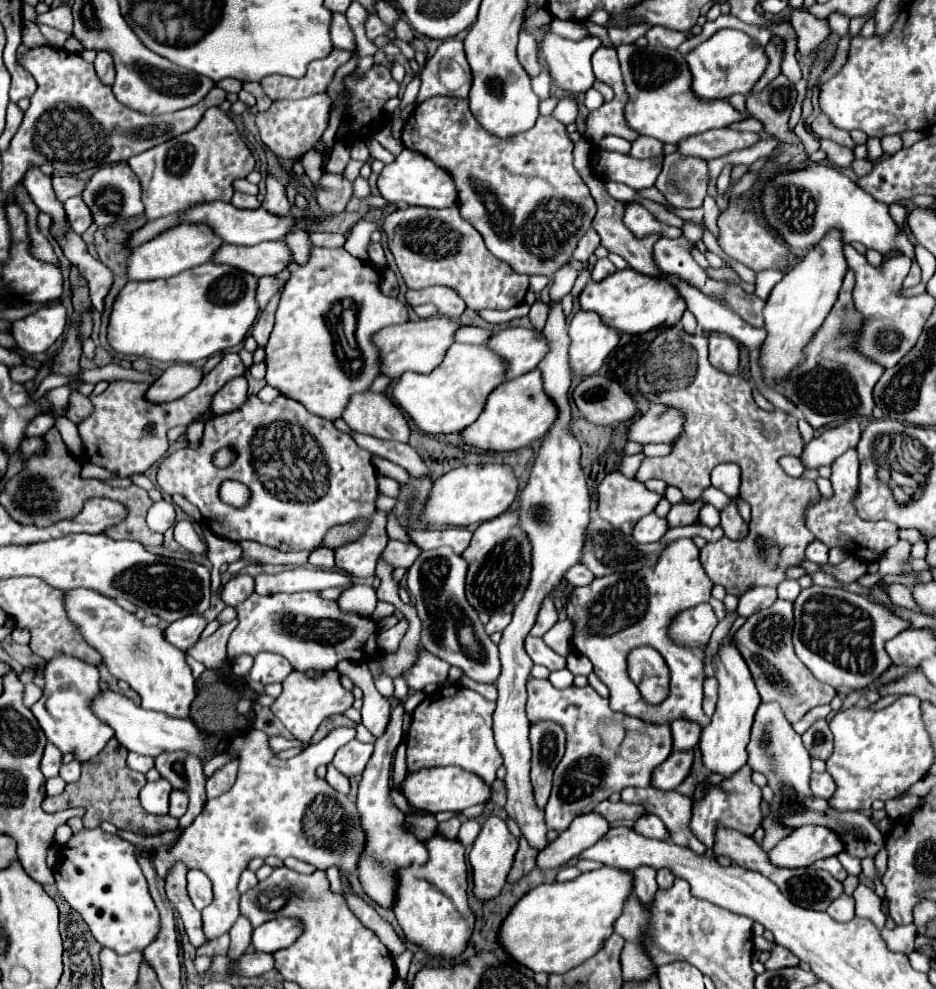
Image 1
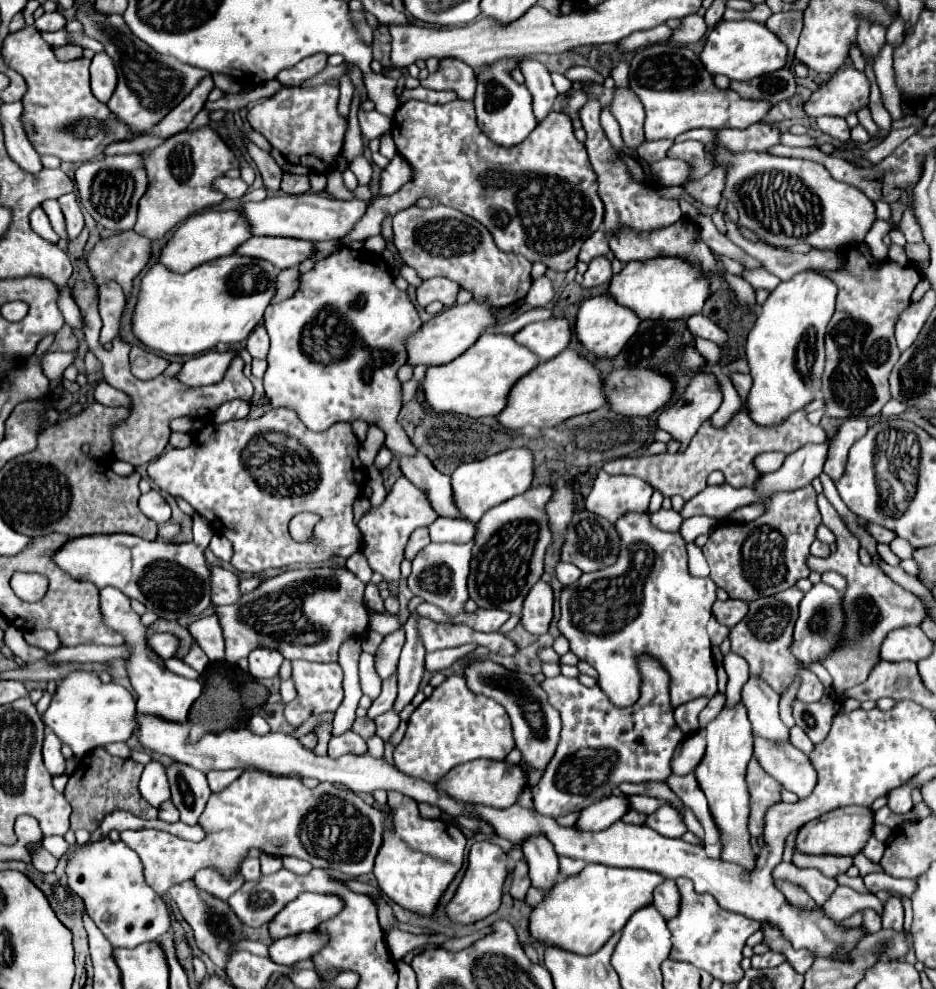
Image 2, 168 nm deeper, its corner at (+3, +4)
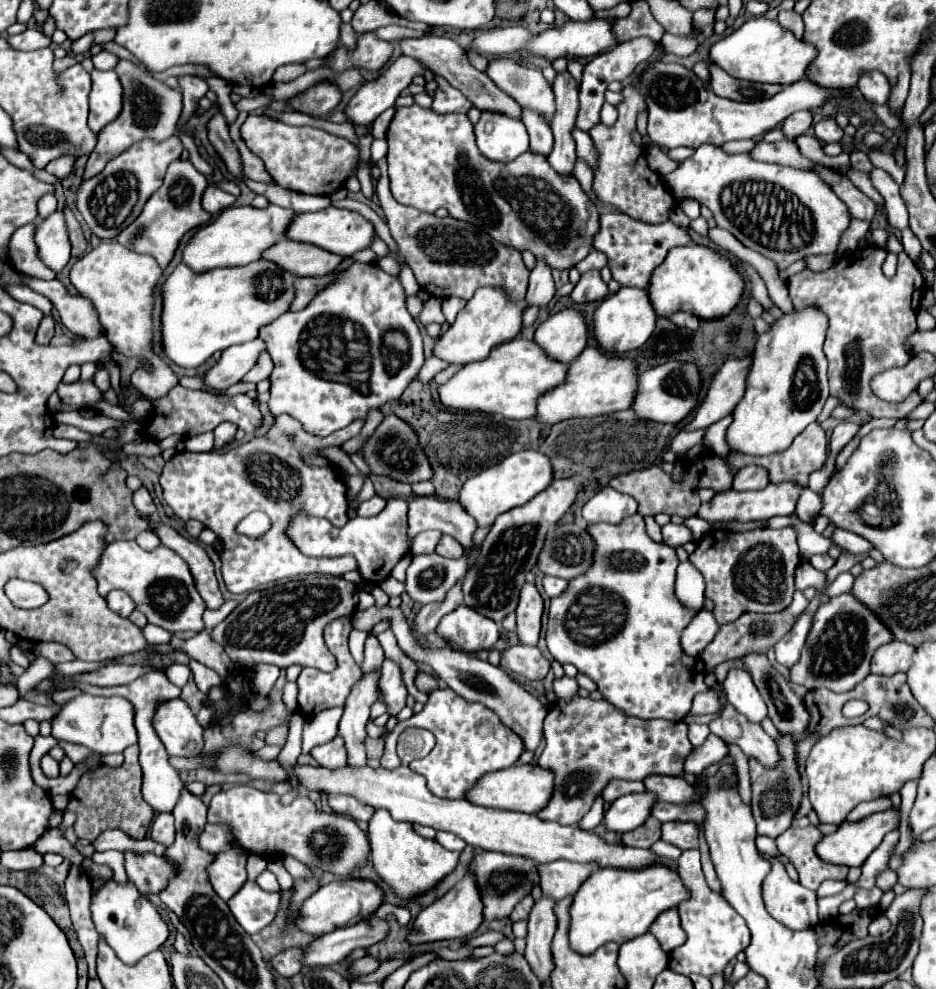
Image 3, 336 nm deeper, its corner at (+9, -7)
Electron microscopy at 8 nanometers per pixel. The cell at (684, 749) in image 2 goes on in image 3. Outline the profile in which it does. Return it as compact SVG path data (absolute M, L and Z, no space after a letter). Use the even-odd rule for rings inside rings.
M709 735L705 739L705 743L701 747L695 747L691 751L691 755L685 759L683 771L693 773L693 775L701 775L709 765L719 763L727 753L729 751L727 751L727 745L723 743L723 739L719 739L717 735Z

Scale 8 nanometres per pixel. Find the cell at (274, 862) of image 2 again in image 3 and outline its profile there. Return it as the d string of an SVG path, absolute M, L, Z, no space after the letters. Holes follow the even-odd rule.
M267 869L257 877L257 885L261 889L265 889L265 891L279 891L279 883L277 883L275 875L271 871L267 871Z

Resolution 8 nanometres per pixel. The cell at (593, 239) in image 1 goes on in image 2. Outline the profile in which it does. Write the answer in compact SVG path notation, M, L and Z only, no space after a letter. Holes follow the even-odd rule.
M597 230L589 240L585 240L585 244L581 246L581 254L579 254L579 260L583 262L591 262L593 258L597 256L605 256L609 252L609 244L607 244L607 238L605 238L605 232Z

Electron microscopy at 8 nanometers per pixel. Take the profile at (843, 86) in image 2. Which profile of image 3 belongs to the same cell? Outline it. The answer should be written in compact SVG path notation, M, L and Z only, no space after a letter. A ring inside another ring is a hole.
M795 111L793 115L789 115L783 123L783 133L791 139L797 139L799 135L803 135L809 127L813 125L813 115L811 111Z

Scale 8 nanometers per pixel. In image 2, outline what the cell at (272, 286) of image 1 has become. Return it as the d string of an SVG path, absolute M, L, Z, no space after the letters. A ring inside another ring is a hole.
M287 268L281 272L281 276L277 278L277 296L273 298L273 302L283 302L287 298L291 298L297 290L299 290L299 280L301 272L297 268Z

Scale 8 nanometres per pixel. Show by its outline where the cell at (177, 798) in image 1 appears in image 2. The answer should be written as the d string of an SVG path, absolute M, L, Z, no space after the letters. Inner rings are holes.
M167 800L165 804L159 806L159 820L163 820L163 822L177 822L179 820L179 812L171 800Z

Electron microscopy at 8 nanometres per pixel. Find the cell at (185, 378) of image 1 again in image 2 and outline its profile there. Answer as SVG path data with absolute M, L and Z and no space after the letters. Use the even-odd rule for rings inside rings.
M227 348L225 352L207 352L195 358L189 358L183 364L183 370L179 372L179 380L189 386L205 386L205 384L217 384L223 380L225 372L231 366L231 360L239 352L233 348Z

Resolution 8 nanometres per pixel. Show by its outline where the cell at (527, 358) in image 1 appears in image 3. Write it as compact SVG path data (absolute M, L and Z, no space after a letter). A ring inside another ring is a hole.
M573 309L559 311L537 327L535 343L539 343L549 359L571 363L587 345L585 321Z

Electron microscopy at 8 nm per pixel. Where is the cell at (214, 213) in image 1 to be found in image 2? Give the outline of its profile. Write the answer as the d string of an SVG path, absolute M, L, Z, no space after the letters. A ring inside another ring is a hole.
M287 194L287 196L267 196L263 202L249 202L241 208L245 216L249 216L253 234L257 236L291 236L303 238L303 240L341 240L345 238L353 226L359 222L359 218L367 210L367 202L363 200L337 200L327 198L321 194Z

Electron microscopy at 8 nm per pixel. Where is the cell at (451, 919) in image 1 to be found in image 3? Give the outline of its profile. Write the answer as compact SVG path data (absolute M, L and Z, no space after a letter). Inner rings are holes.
M377 809L369 821L371 861L375 873L387 883L393 893L405 901L411 901L433 887L437 887L459 863L459 853L449 851L435 839L423 839L413 831L411 823L395 821L385 809Z

